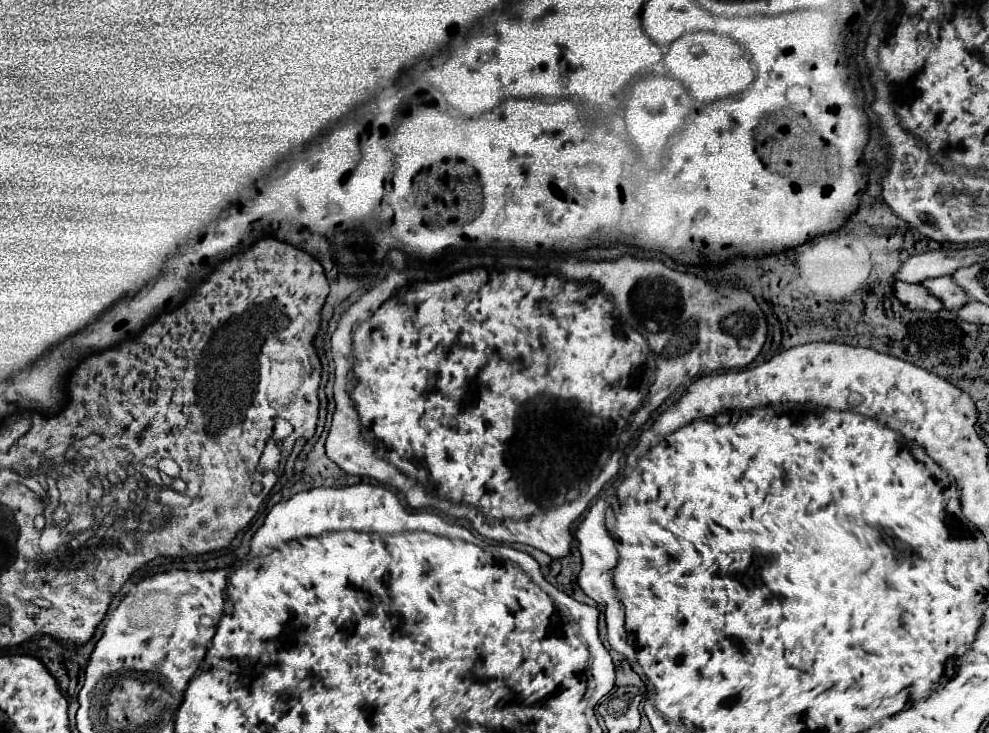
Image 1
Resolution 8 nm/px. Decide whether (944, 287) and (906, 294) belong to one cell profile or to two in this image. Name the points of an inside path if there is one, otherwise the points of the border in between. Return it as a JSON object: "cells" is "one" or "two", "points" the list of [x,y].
{"cells":"two","points":[[921,284],[921,286],[928,288],[928,291],[931,291],[931,294],[937,296],[937,298],[943,303],[943,308]]}

